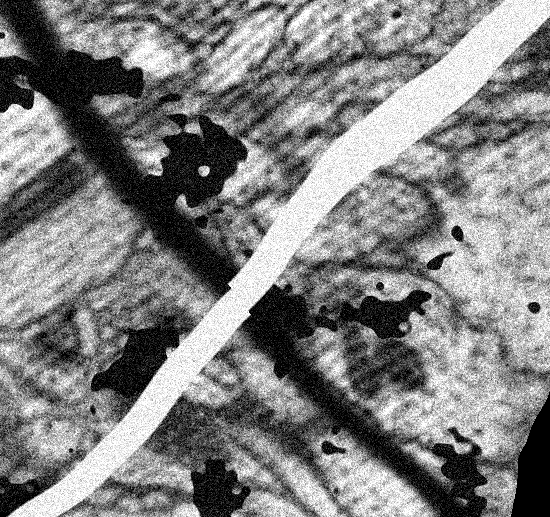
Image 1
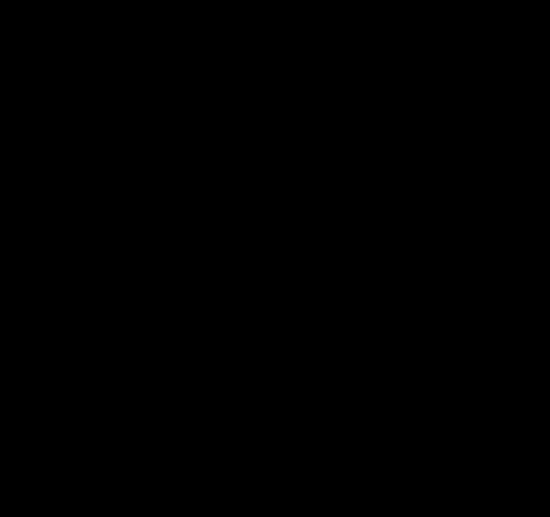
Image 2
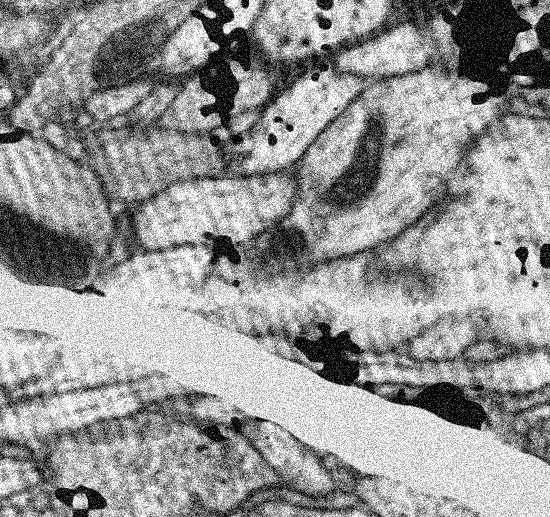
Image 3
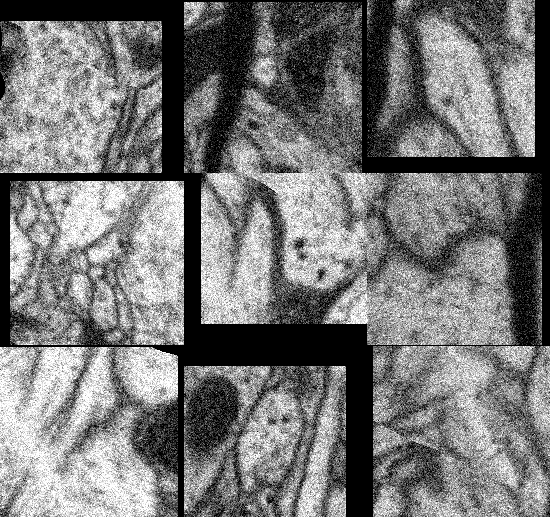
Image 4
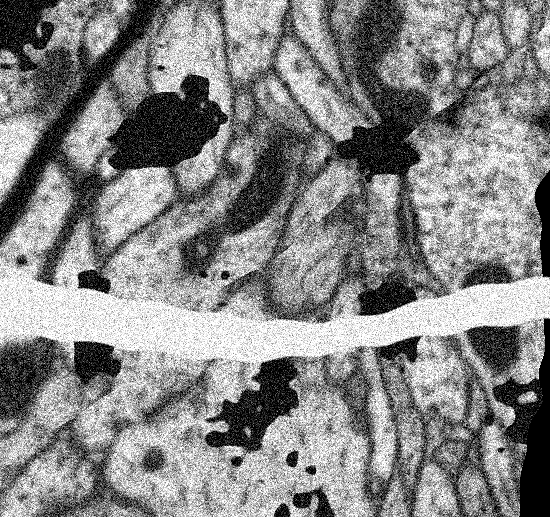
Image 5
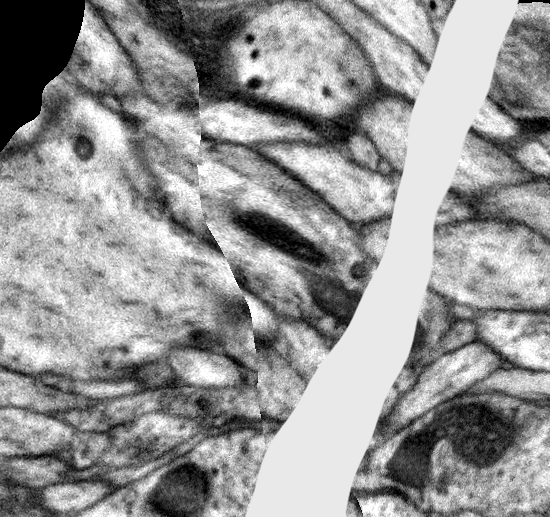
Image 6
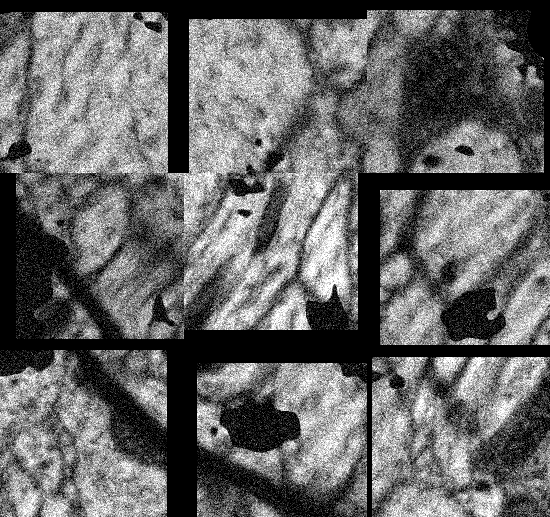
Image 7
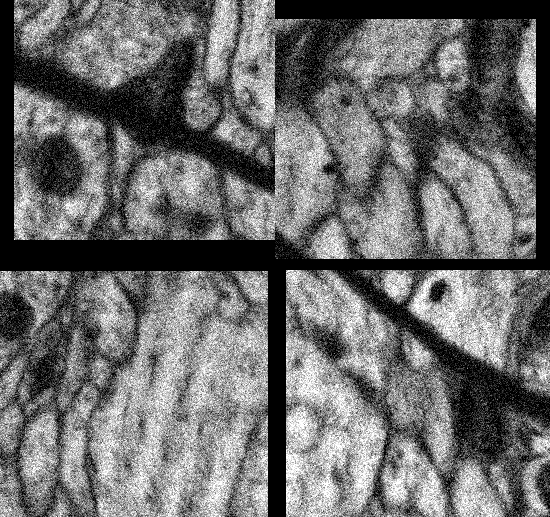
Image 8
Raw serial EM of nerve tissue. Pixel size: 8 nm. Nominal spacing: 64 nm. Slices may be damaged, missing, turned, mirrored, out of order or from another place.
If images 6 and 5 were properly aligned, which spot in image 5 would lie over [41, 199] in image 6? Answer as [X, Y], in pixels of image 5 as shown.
[208, 502]

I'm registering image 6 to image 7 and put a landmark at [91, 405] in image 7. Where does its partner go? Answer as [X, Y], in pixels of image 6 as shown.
[448, 483]

